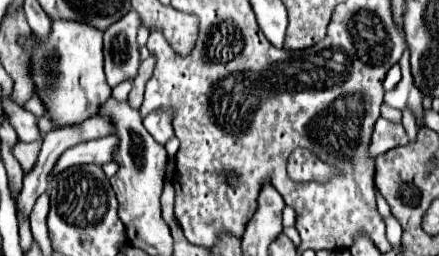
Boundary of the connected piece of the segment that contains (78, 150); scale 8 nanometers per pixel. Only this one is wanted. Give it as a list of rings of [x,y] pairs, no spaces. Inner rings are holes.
[[[115,135],[73,145],[67,151],[63,151],[63,155],[57,159],[57,163],[55,163],[53,171],[51,171],[51,177],[61,173],[67,167],[73,167],[73,165],[83,165],[83,163],[105,165],[105,163],[111,161],[111,153],[113,153],[115,145],[117,145]]]

